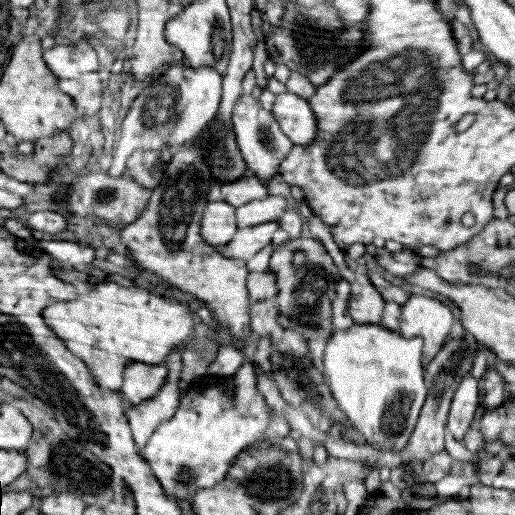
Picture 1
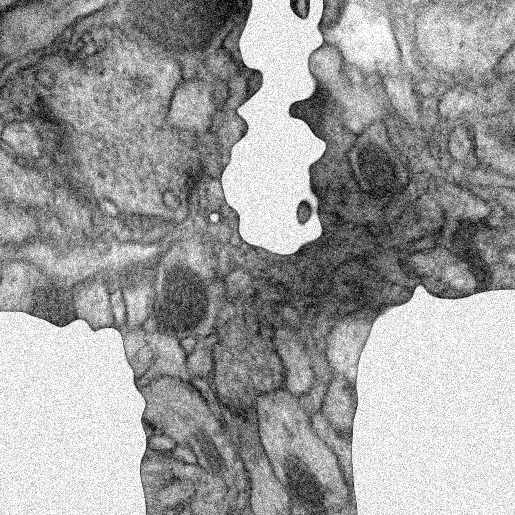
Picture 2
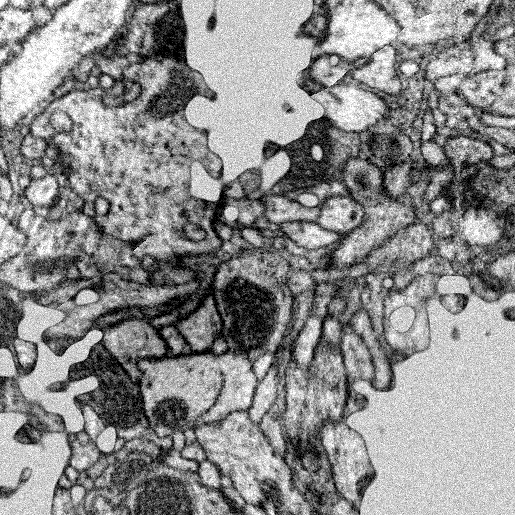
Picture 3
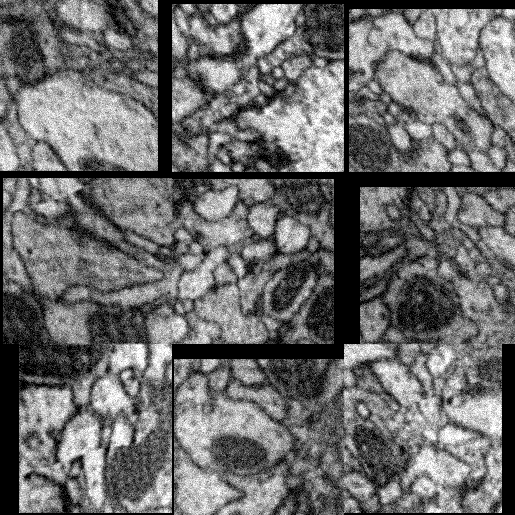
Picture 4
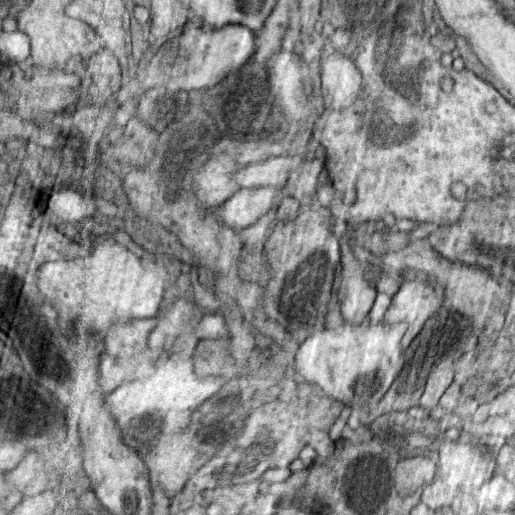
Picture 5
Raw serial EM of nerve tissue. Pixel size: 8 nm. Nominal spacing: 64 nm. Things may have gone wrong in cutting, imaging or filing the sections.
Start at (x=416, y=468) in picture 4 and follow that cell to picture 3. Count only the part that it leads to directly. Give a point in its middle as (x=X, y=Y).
(x=464, y=151)

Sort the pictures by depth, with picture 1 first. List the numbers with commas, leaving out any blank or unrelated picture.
1, 5, 3, 2, 4

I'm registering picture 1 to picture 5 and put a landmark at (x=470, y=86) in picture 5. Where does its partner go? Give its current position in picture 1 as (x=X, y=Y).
(x=493, y=118)

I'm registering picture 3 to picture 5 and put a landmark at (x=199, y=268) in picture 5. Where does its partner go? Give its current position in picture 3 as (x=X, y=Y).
(x=350, y=277)

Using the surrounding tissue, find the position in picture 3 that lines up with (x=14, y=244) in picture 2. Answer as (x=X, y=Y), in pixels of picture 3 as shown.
(x=43, y=293)

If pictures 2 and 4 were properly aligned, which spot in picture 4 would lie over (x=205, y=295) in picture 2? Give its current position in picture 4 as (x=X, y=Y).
(x=454, y=292)

